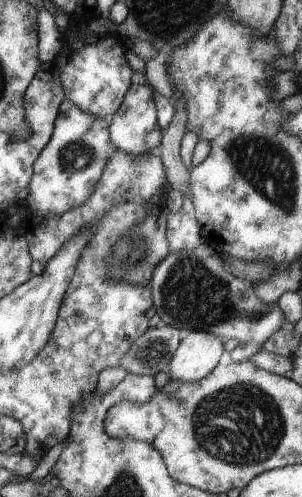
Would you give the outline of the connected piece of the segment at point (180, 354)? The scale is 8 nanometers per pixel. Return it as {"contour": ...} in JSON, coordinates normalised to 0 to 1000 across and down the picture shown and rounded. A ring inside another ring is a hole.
{"contour":[[[629,666],[599,684],[560,732],[566,763],[642,769],[728,736],[745,684],[682,666]]]}

